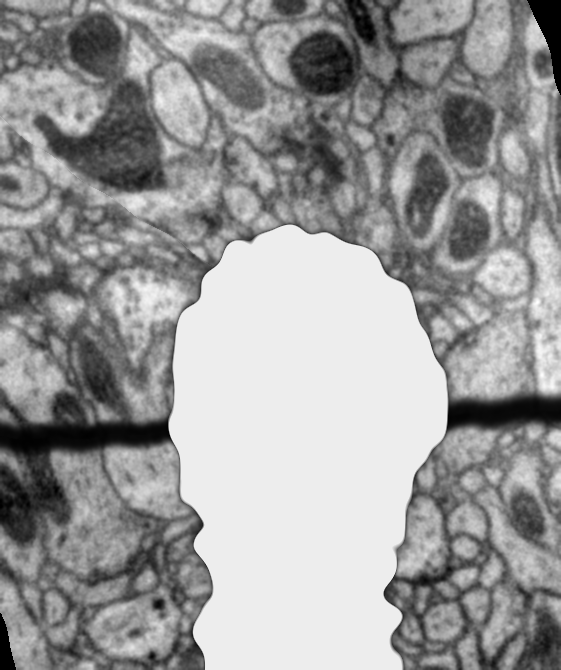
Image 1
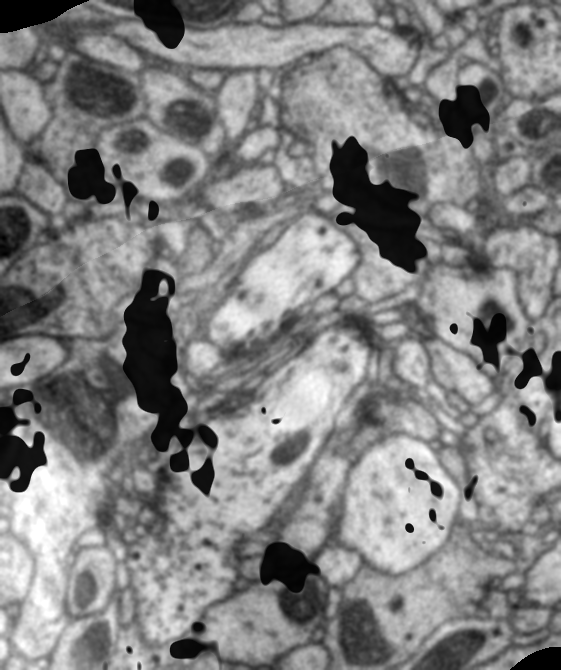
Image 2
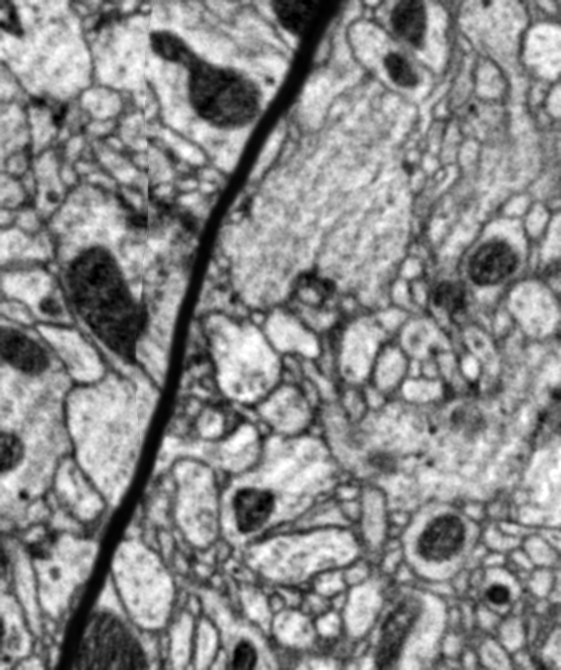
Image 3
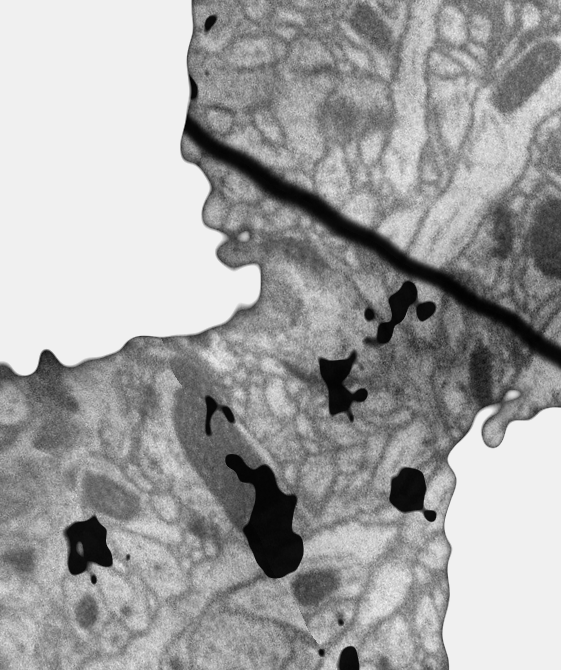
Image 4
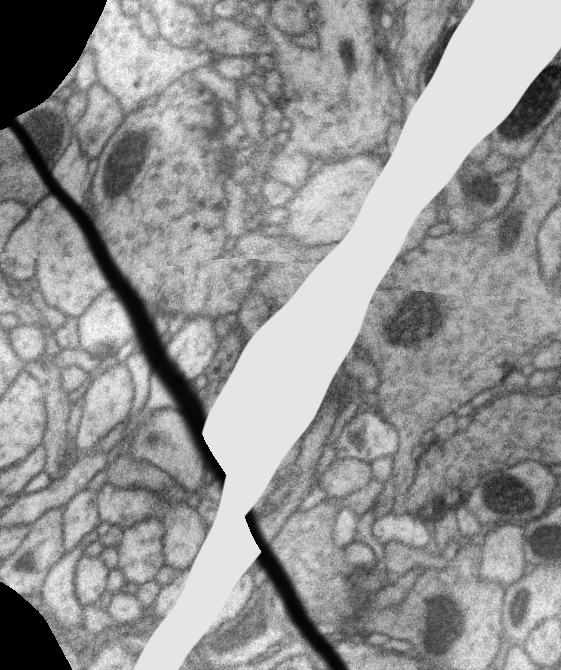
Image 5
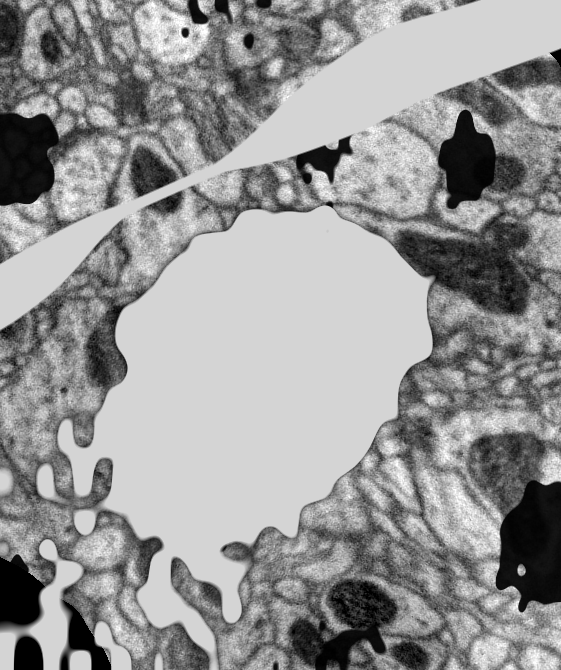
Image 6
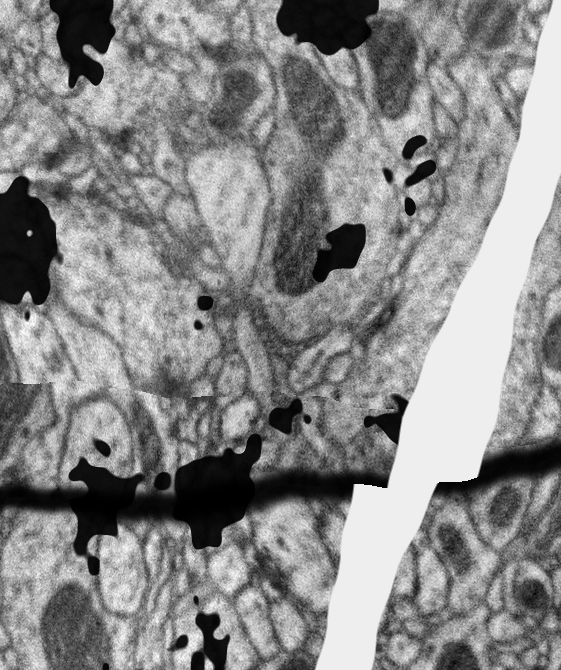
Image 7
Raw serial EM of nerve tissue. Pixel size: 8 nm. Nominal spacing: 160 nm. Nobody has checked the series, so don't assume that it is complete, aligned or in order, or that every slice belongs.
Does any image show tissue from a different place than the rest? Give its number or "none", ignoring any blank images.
4

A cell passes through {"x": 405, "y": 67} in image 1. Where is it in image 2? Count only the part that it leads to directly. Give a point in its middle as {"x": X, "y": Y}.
{"x": 20, "y": 96}

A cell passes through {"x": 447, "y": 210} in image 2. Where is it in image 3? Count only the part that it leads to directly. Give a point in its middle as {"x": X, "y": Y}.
{"x": 323, "y": 515}

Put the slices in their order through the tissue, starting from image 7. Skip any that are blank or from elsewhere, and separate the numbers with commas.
7, 5, 3, 6, 1, 2

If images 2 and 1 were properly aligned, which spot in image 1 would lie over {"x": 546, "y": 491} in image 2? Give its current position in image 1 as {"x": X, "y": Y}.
{"x": 203, "y": 586}

